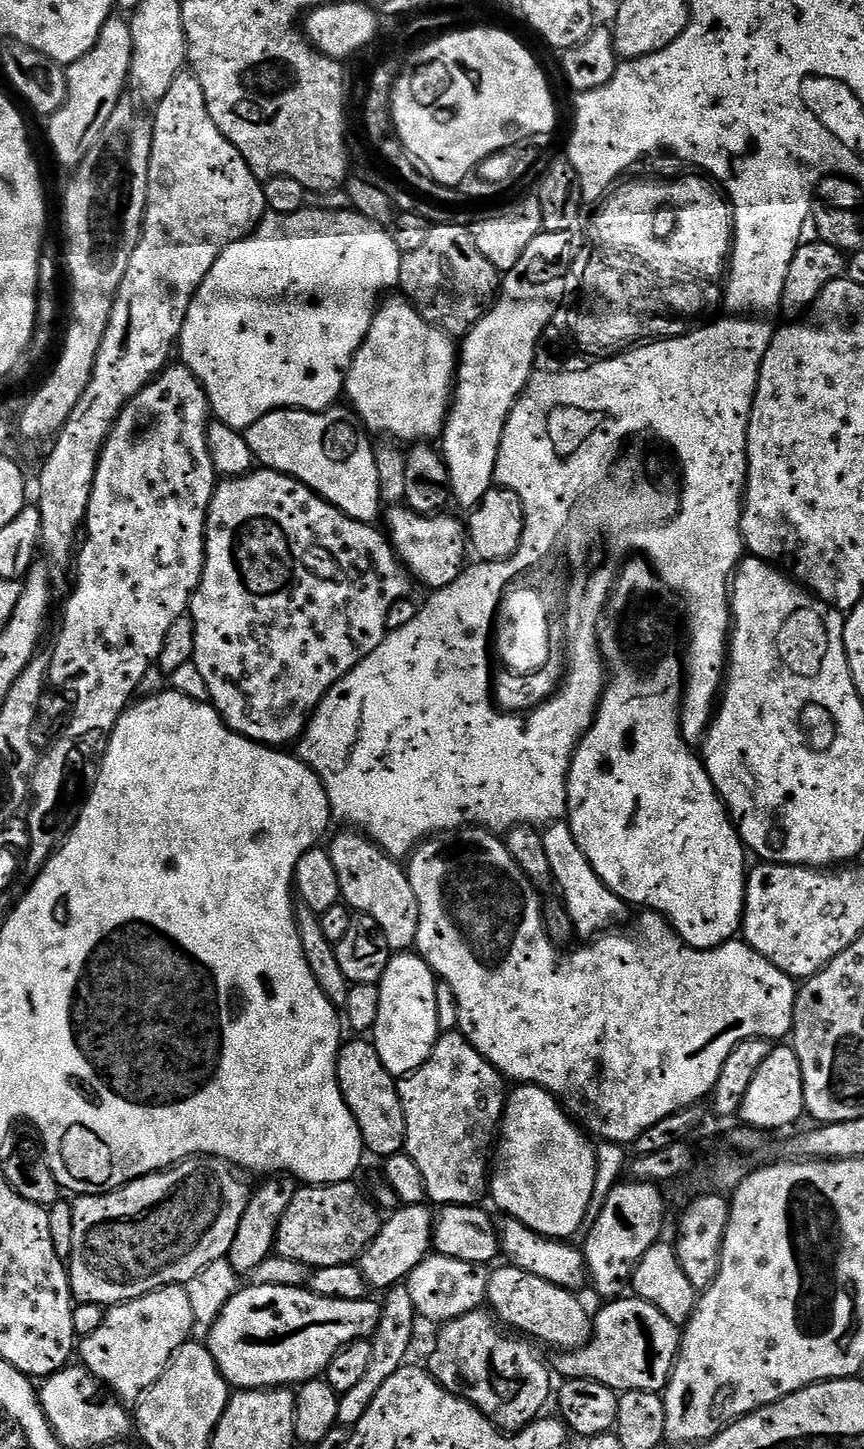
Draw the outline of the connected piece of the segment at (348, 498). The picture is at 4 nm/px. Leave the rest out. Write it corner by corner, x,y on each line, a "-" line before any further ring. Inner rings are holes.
333,406
324,412
268,412
246,429
244,437
253,457
263,467
292,476
342,514
375,525
382,516
382,501
374,444
368,441
369,433
362,430
356,413
340,407

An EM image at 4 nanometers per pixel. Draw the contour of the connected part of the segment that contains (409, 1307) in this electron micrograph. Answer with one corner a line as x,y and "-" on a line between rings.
406,1286
389,1288
383,1293
384,1300
380,1304
380,1321
376,1331
370,1337
372,1349
370,1350
370,1362
366,1366
366,1375
352,1387
340,1393
338,1402
338,1421
341,1425
354,1426
370,1410
370,1402
374,1402
374,1397
378,1395
378,1390
382,1390
382,1385
390,1377
405,1367
408,1351
412,1348
412,1335
416,1332
416,1322
418,1315
415,1310
414,1301
410,1298
410,1290

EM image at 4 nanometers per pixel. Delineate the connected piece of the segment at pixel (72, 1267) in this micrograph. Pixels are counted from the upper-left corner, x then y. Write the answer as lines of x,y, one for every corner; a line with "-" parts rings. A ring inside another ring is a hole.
189,1156
162,1172
139,1176
112,1192
79,1197
72,1204
74,1238
72,1257
66,1262
73,1297
81,1304
125,1304
171,1284
187,1286
203,1268
225,1259
250,1195
250,1188
239,1174
233,1165
217,1156

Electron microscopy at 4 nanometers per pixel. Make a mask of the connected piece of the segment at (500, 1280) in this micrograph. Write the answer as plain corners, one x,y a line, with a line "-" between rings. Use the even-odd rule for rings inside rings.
509,1262
502,1264
501,1268
493,1267
488,1273
486,1300
489,1305
492,1303
491,1311
509,1329
535,1341
542,1340
546,1344
553,1344
553,1349
556,1350
580,1348
588,1342
592,1337
593,1317
590,1312
588,1316
575,1291
527,1273

